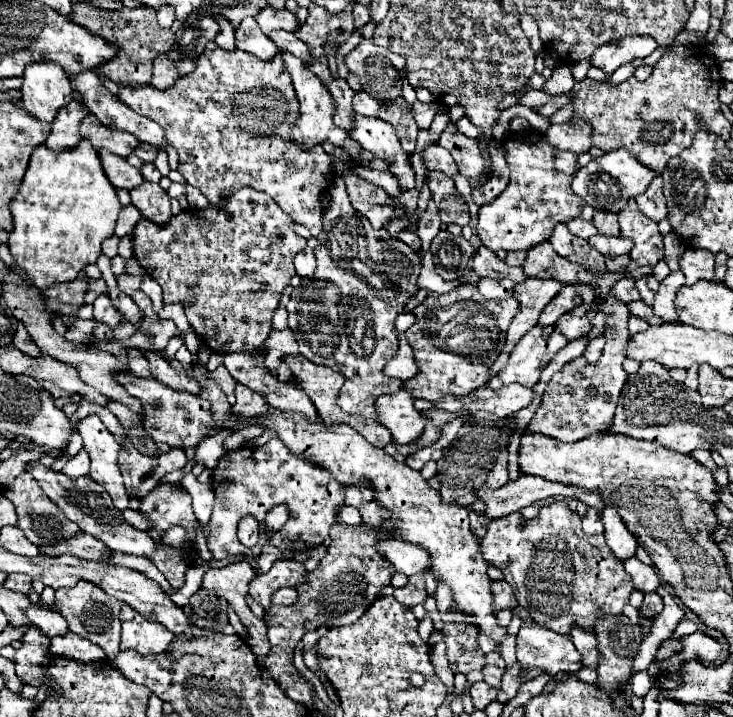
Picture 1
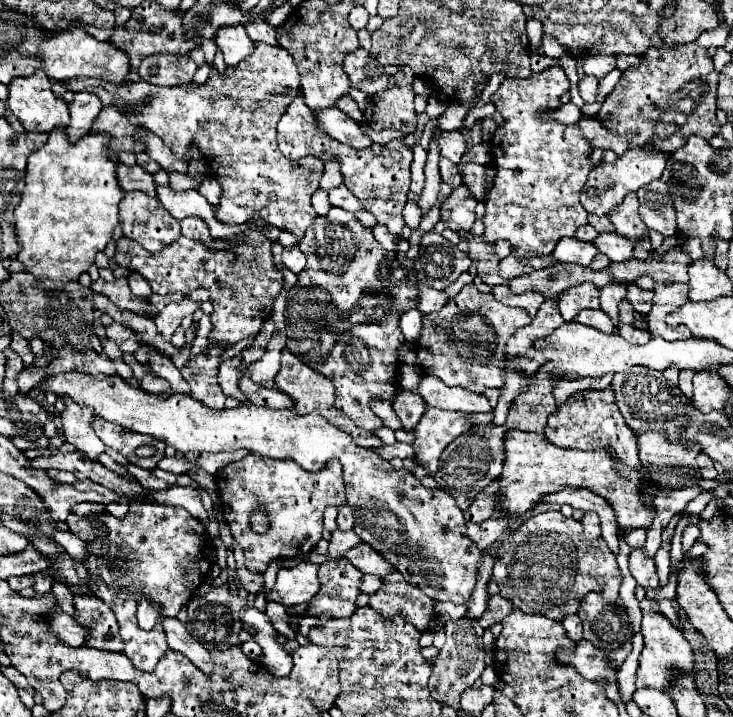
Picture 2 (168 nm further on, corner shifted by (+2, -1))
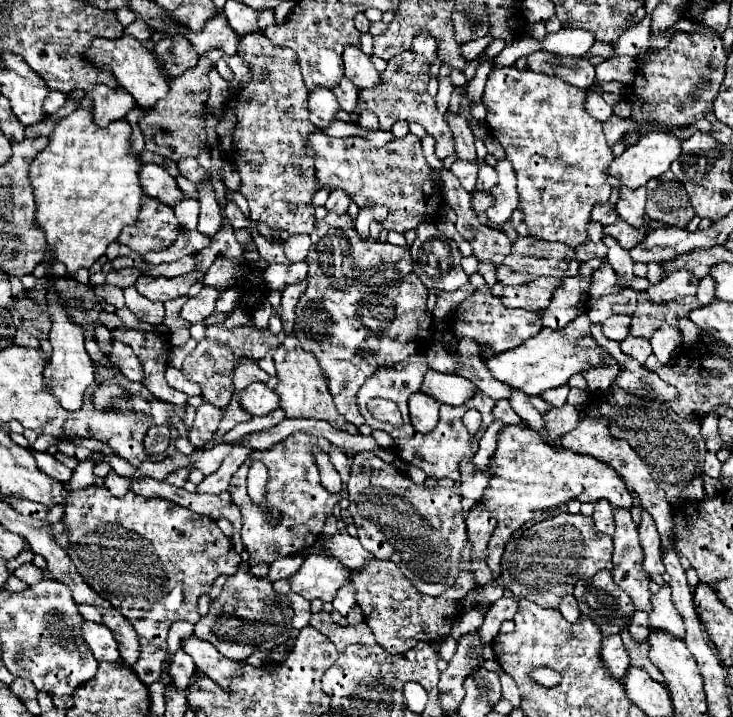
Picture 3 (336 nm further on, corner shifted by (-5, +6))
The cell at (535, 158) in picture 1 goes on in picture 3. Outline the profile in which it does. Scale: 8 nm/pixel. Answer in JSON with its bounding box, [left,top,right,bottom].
[482,67,614,249]

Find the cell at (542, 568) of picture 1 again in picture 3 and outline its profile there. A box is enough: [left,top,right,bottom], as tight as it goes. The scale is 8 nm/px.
[500,513,612,609]

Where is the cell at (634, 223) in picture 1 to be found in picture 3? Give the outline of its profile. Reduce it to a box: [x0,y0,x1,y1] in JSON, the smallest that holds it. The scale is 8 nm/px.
[616,185,646,227]

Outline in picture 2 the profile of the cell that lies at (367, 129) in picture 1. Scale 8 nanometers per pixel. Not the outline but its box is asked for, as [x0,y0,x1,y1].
[313,106,371,148]

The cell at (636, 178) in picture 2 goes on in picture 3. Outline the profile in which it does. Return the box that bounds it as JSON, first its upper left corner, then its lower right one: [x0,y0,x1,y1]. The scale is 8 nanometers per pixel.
[610,133,680,189]

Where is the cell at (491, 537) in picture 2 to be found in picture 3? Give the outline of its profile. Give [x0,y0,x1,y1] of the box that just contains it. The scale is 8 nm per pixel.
[352,543,474,653]

